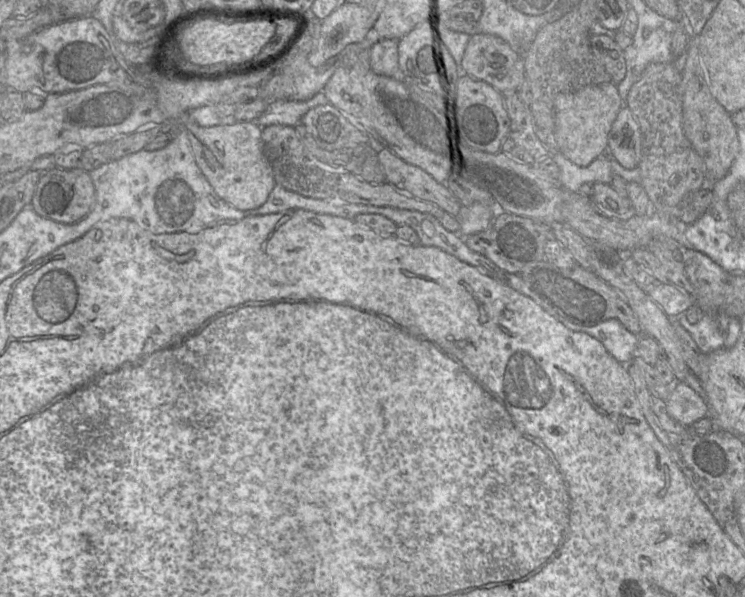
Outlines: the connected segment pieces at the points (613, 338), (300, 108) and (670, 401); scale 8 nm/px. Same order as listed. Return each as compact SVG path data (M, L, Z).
M559 314L557 316L566 328L587 333L598 340L619 363L629 364L634 357L638 336L626 330L618 320L609 319L592 327L582 327L565 320Z
M322 91L303 101L276 100L267 102L266 110L252 122L255 122L260 127L268 125L294 127L311 108L327 103L326 96Z
M679 382L666 399L666 410L671 418L683 426L708 416L708 405L685 382Z

